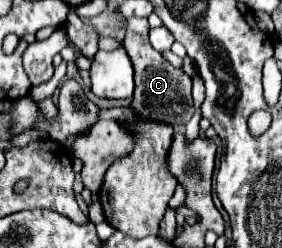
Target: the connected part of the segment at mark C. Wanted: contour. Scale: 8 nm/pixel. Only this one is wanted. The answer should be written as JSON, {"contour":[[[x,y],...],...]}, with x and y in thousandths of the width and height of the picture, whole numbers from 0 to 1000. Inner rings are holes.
{"contour":[[[486,69],[450,77],[443,190],[479,278],[479,383],[465,407],[465,431],[479,431],[479,464],[493,464],[493,480],[550,480],[557,496],[606,496],[613,512],[670,496],[670,480],[691,456],[677,391],[677,310],[656,286],[621,278],[571,214],[557,214],[535,190],[521,77],[486,77]]]}

